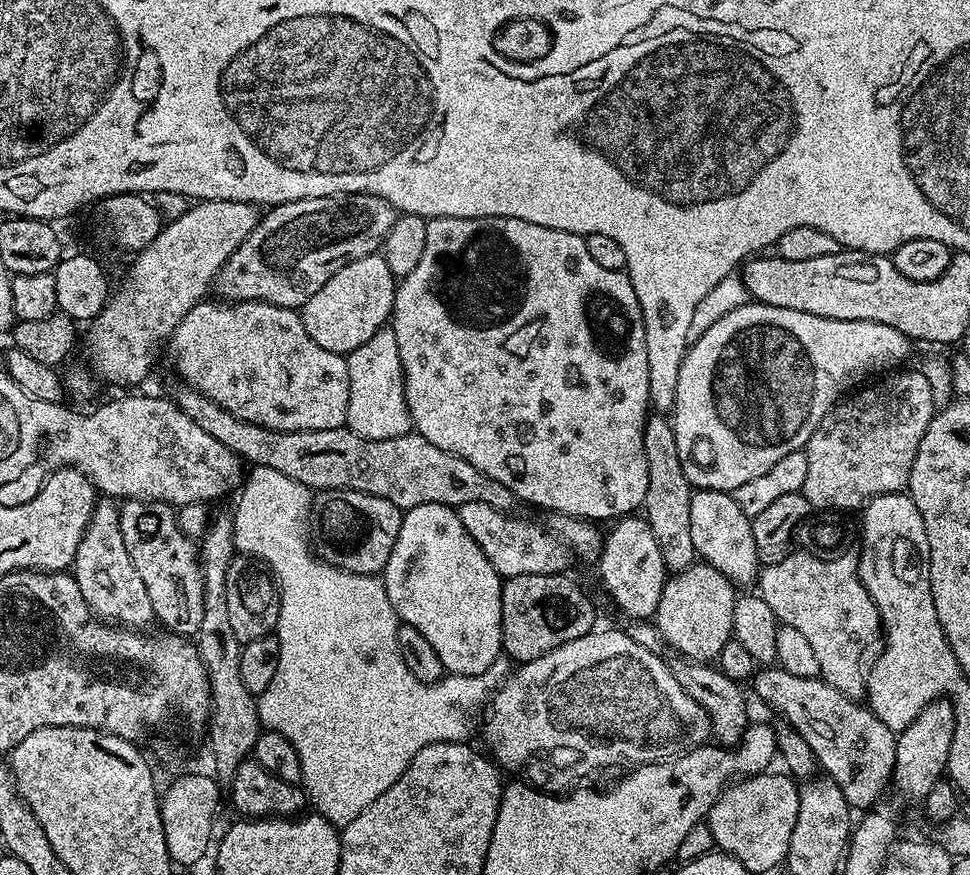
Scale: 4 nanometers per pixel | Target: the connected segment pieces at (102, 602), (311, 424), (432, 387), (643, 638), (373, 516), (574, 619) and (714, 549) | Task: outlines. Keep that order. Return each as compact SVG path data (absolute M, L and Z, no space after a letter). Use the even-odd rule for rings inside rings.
M97 499L94 514L82 534L82 542L78 542L74 575L78 590L82 590L82 598L101 620L133 630L147 629L151 625L148 623L153 623L150 594L146 594L146 586L138 570L134 570L130 554L126 554L120 525L120 504L115 499Z
M257 300L208 303L196 304L172 332L172 360L187 387L206 394L206 398L218 402L221 408L246 422L274 430L334 430L347 425L350 402L348 361L341 353L322 350L322 346L306 334L306 326L297 309Z
M437 216L428 220L426 226L426 250L422 253L418 266L410 270L396 285L396 297L392 307L392 318L390 326L394 330L394 338L398 338L398 354L404 371L404 392L408 396L408 413L412 419L412 426L419 432L426 442L434 442L438 450L446 450L474 466L474 470L482 470L494 482L502 482L516 495L517 501L534 504L548 514L559 514L561 516L577 516L579 520L590 520L601 522L615 522L623 517L633 515L643 505L646 498L646 450L642 446L642 434L644 423L650 415L648 395L650 394L650 368L646 358L646 330L642 322L642 306L638 306L638 294L634 294L634 286L627 271L605 270L598 266L594 258L590 258L590 250L586 250L584 237L577 232L566 230L550 230L550 226L534 226L534 222L522 222L522 218L506 218L505 216L487 216L486 218L454 218L453 216Z
M637 620L627 625L626 631L630 638L634 638L634 642L638 642L638 646L646 646L646 650L662 657L668 665L670 674L674 674L678 686L682 686L682 690L686 690L686 694L690 694L690 698L694 698L694 702L698 702L698 706L706 710L712 727L711 739L720 746L739 744L750 723L748 700L740 689L743 687L737 681L726 678L726 674L722 674L719 667L703 660L692 660L689 656L679 655L673 648L669 648L655 623Z
M335 488L313 499L310 513L310 540L320 559L354 574L375 576L383 573L386 562L398 542L402 510L386 498L362 494L349 488Z
M522 574L509 576L501 583L503 651L513 661L538 658L597 627L596 608L591 598L570 577L568 574Z
M706 490L693 491L690 498L690 539L694 542L697 557L714 566L733 585L748 584L760 575L761 563L754 546L754 530L749 516L742 514L731 492Z

